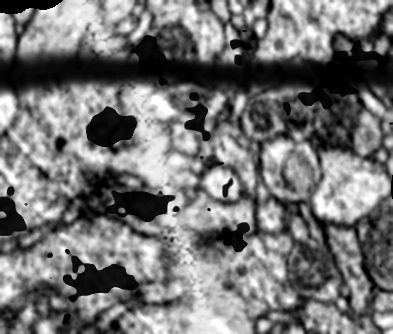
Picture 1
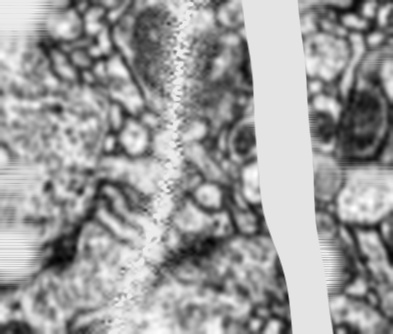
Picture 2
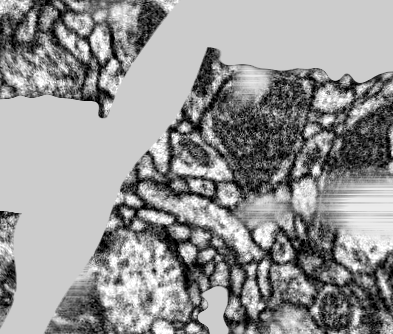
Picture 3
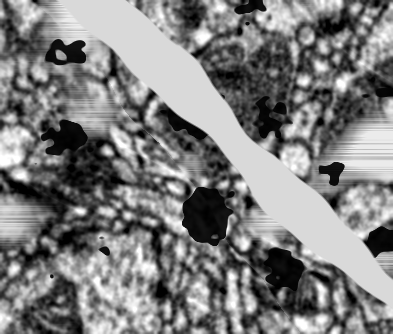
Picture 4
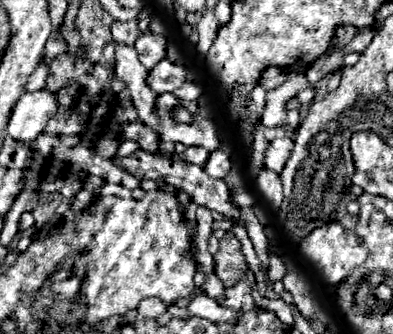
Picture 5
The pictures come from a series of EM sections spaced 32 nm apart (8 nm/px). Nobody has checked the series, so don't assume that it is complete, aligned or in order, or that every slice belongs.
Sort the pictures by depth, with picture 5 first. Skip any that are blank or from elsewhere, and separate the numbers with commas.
5, 4, 3, 2, 1

